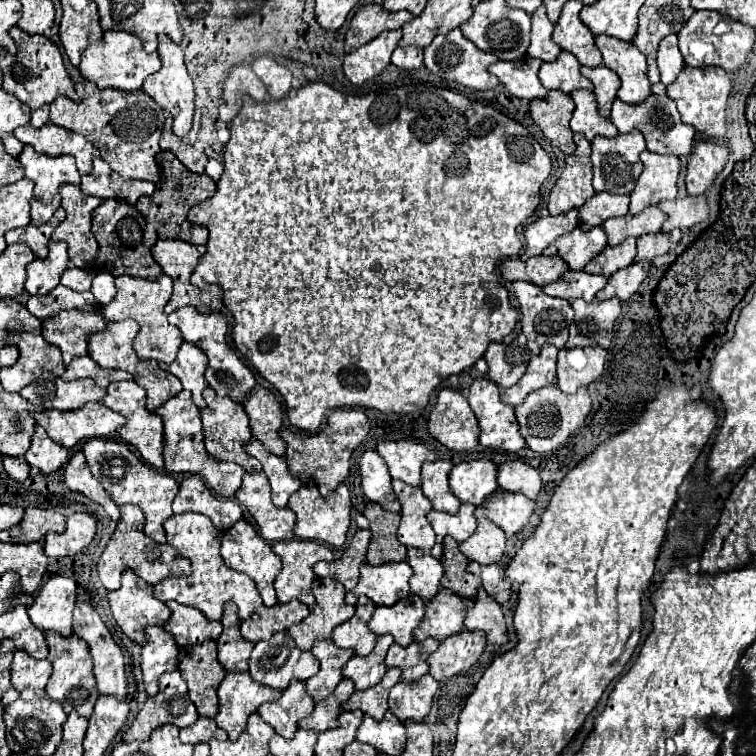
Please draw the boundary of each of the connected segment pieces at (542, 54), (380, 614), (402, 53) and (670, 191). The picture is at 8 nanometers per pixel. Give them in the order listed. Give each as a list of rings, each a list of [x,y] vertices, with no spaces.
[[[539,6],[533,14],[533,30],[531,30],[531,46],[527,56],[539,58],[543,62],[551,62],[559,56],[561,48],[553,42],[553,24],[545,14],[545,6]]]
[[[407,594],[393,606],[377,606],[369,620],[369,628],[375,634],[391,634],[399,646],[409,646],[421,618],[423,600],[415,594]]]
[[[395,48],[393,56],[391,56],[391,64],[395,64],[397,68],[403,70],[413,70],[413,68],[421,68],[423,66],[423,50],[421,48]]]
[[[649,150],[641,154],[643,172],[631,192],[629,212],[639,214],[643,208],[659,204],[661,200],[677,198],[677,178],[681,162],[675,156],[657,156]]]

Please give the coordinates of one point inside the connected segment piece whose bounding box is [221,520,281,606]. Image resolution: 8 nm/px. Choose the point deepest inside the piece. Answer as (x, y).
(243, 551)

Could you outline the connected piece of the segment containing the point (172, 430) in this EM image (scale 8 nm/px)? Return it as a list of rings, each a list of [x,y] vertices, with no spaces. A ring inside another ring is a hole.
[[[181,390],[175,398],[169,398],[163,406],[153,410],[153,414],[163,418],[163,460],[167,472],[189,472],[199,474],[205,484],[221,498],[231,498],[235,490],[241,486],[241,478],[245,474],[243,466],[231,464],[231,468],[221,468],[225,464],[217,462],[203,446],[203,430],[201,430],[201,416],[199,408],[191,402],[191,394],[187,390]]]

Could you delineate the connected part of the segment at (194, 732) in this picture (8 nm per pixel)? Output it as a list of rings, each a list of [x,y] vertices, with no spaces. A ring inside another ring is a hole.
[[[199,716],[195,724],[181,730],[181,740],[187,744],[199,744],[199,742],[207,742],[211,738],[227,740],[227,732],[223,728],[219,728],[213,718]]]

